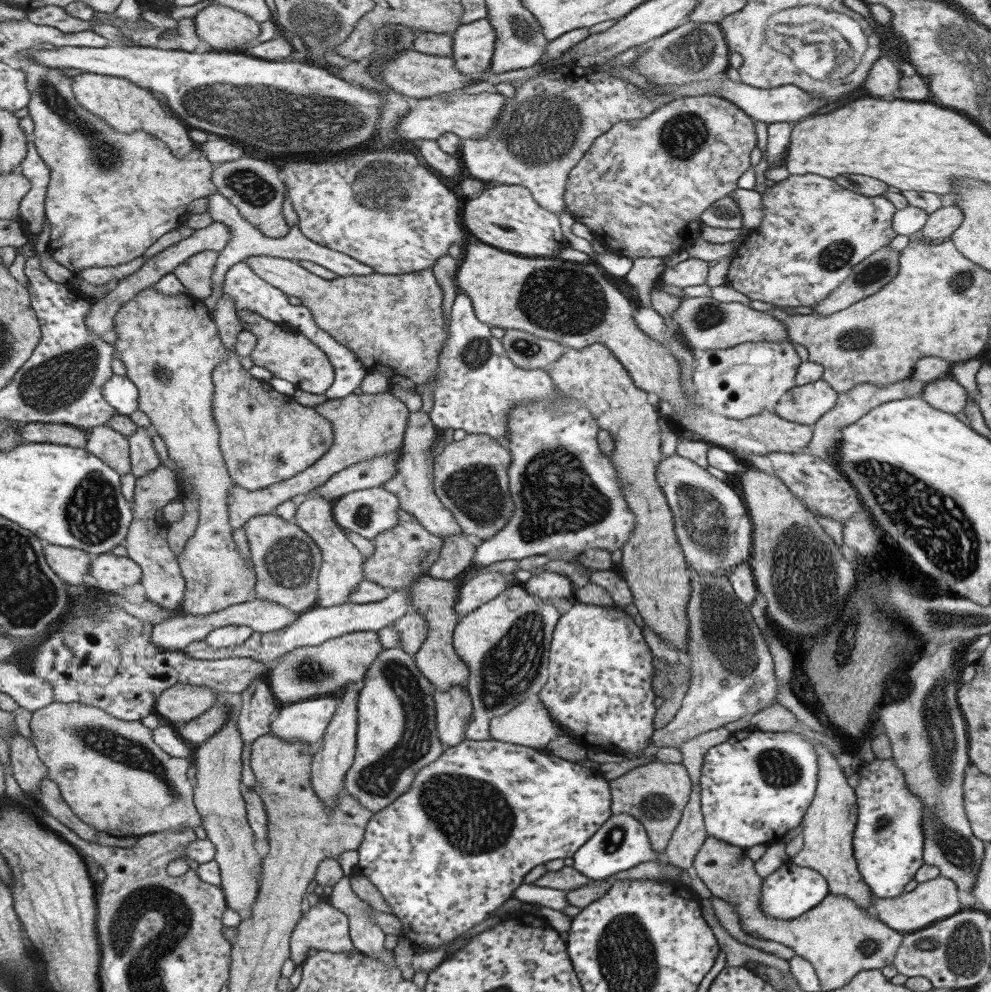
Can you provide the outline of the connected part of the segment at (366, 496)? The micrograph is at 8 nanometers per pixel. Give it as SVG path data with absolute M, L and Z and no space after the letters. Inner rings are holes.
M374 487L341 496L333 504L332 517L343 530L356 532L359 536L371 541L375 535L391 530L397 524L397 511L397 498L382 487Z

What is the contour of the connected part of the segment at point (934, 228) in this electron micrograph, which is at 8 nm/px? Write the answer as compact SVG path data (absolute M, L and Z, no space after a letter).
M950 202L928 214L928 220L922 226L921 235L926 240L950 237L962 221L962 212Z

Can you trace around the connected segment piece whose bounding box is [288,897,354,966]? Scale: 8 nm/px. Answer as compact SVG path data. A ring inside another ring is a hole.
M322 897L314 906L309 907L305 914L301 913L299 916L297 925L293 927L293 931L289 935L288 958L295 966L301 966L306 959L308 950L345 953L345 951L353 951L354 947L350 941L347 917L339 909L329 905L326 897Z

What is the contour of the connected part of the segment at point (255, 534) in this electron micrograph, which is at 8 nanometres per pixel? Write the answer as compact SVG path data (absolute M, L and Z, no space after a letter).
M272 512L248 518L243 528L256 575L252 597L282 604L299 614L313 608L321 564L320 550L313 539L293 521L283 520Z

